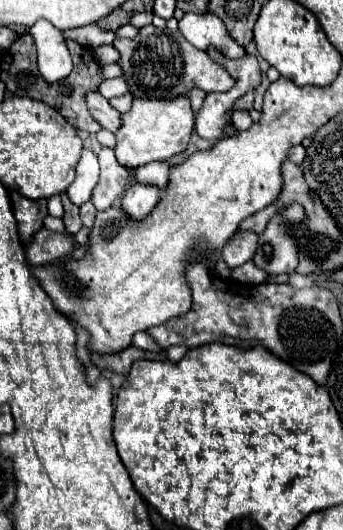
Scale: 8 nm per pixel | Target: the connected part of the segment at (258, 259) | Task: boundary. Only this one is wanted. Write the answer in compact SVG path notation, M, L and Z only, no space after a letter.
M293 202L283 206L273 220L269 220L265 232L259 234L259 246L253 262L269 274L289 274L297 268L297 240L293 240L293 226L305 222L305 210Z

